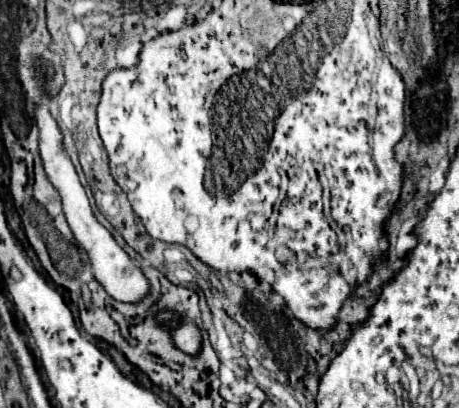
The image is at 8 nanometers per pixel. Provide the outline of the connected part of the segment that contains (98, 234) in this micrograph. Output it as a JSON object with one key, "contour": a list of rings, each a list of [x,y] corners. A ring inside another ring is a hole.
{"contour":[[[44,95],[36,107],[36,119],[38,119],[38,127],[40,127],[40,155],[44,159],[44,169],[46,169],[48,179],[52,181],[52,185],[58,189],[58,193],[62,197],[66,221],[68,221],[70,229],[74,229],[74,237],[80,237],[80,243],[86,245],[86,251],[94,251],[94,253],[88,253],[94,263],[94,277],[106,289],[106,293],[120,303],[140,303],[150,293],[150,281],[136,267],[136,263],[128,257],[128,253],[114,241],[110,231],[96,221],[96,217],[90,209],[86,191],[76,175],[76,169],[74,169],[72,161],[68,159],[68,155],[64,153],[62,133],[60,133],[56,119],[50,113],[50,107],[52,107],[52,99],[48,99],[48,95]],[[142,275],[144,275],[144,279],[138,279]],[[124,277],[128,277],[128,279],[124,279]]]}

